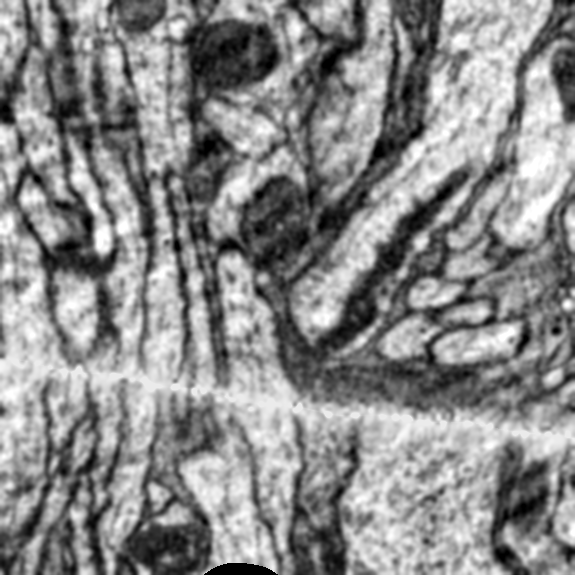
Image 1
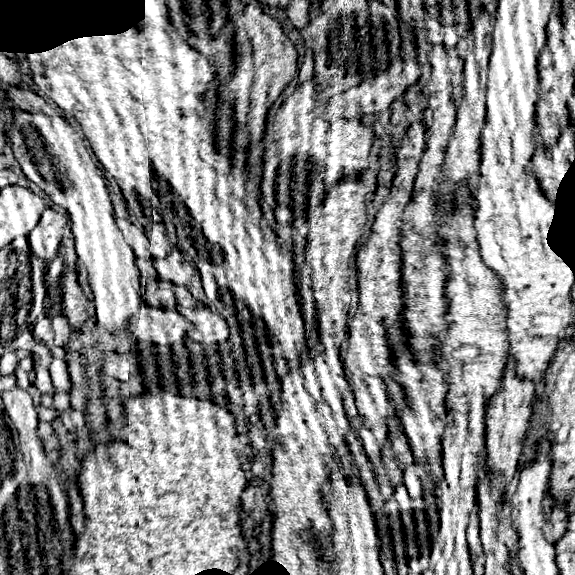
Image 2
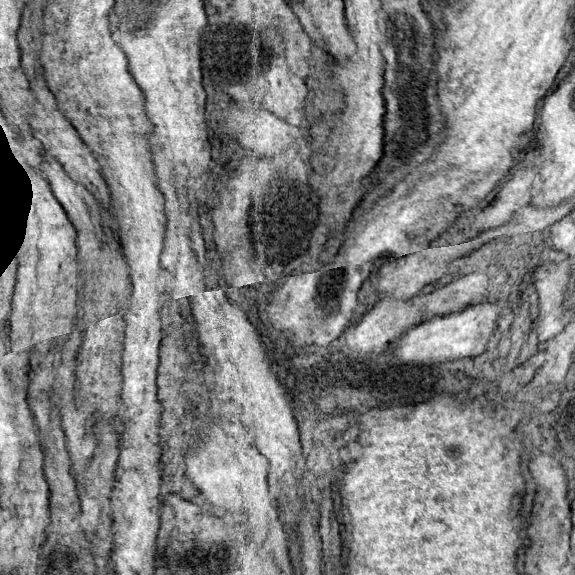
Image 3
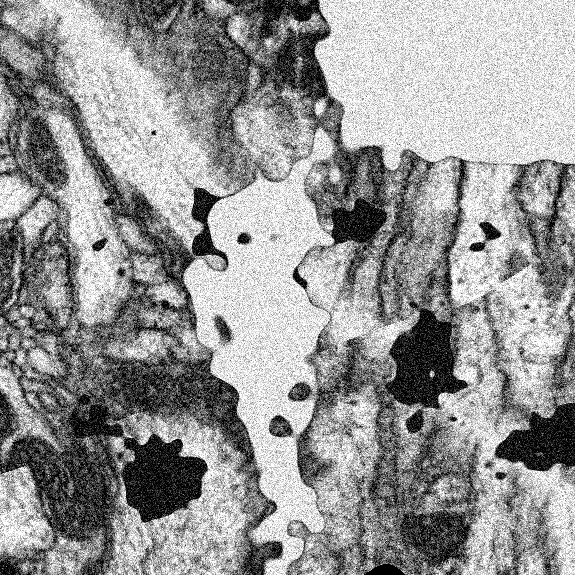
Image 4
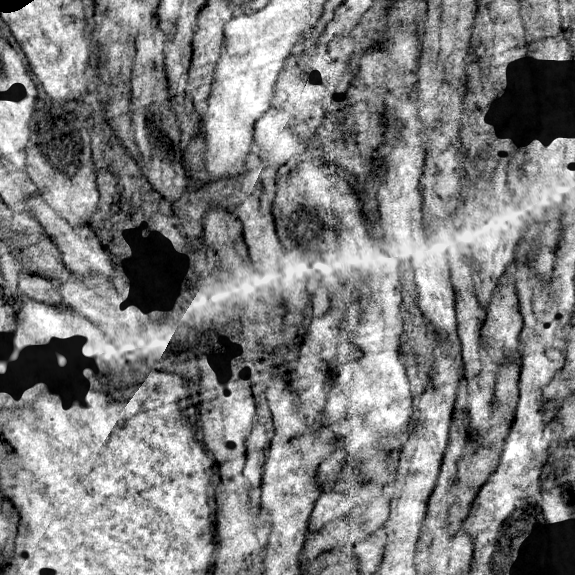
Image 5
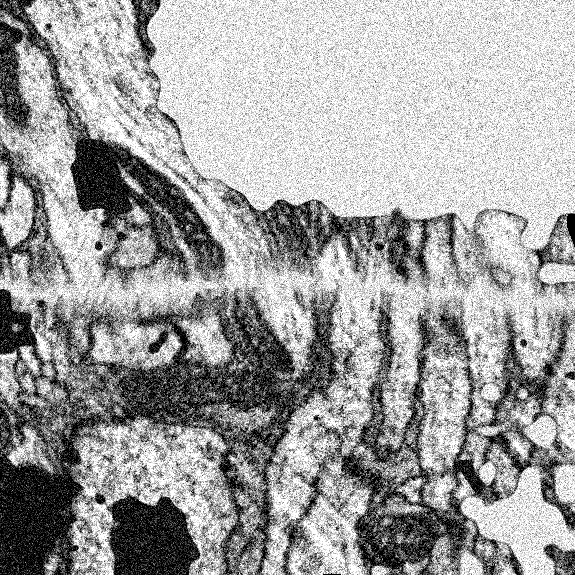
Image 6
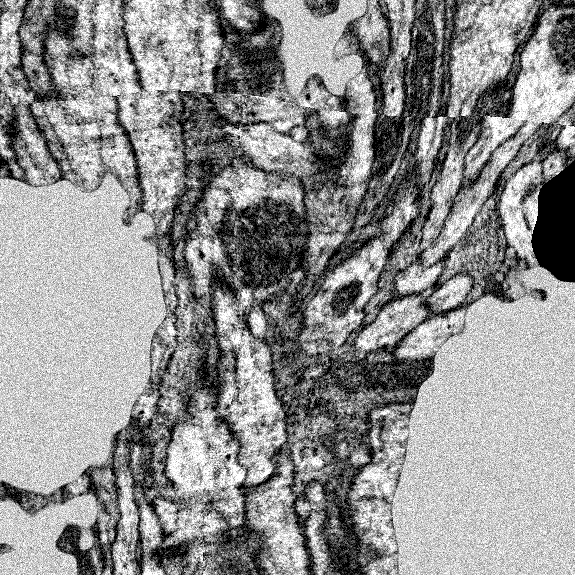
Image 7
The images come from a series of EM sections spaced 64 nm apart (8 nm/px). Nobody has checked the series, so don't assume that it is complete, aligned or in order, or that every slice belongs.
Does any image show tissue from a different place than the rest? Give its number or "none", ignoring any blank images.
none

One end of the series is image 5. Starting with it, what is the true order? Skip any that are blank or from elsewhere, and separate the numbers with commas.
5, 7, 3, 1, 6, 2, 4

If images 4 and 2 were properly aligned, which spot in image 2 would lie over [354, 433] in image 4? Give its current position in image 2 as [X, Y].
[324, 412]

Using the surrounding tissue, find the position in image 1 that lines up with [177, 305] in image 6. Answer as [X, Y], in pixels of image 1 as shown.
[432, 324]

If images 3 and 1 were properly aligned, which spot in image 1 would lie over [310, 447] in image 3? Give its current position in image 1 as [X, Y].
[312, 451]

